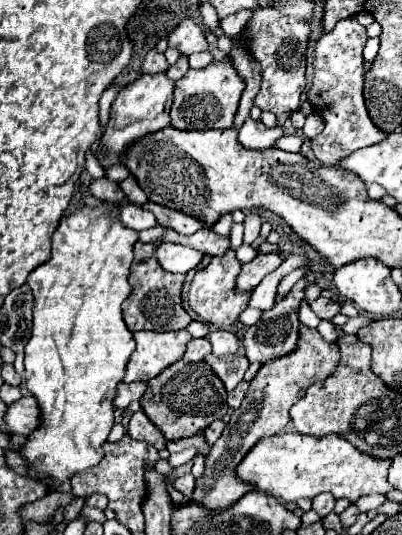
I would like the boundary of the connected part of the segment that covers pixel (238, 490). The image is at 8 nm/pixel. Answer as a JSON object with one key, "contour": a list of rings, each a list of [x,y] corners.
{"contour":[[[301,326],[299,348],[289,356],[263,364],[259,374],[253,378],[243,404],[237,410],[233,410],[231,420],[227,422],[221,438],[209,448],[209,454],[205,458],[205,470],[201,478],[195,480],[191,500],[211,510],[223,510],[235,504],[235,500],[245,496],[249,490],[253,490],[251,484],[235,478],[235,468],[239,466],[239,460],[243,460],[243,454],[247,454],[261,438],[279,434],[291,420],[289,416],[291,406],[303,396],[303,392],[311,384],[325,380],[337,368],[337,362],[339,362],[339,346],[325,342],[317,330]]]}

